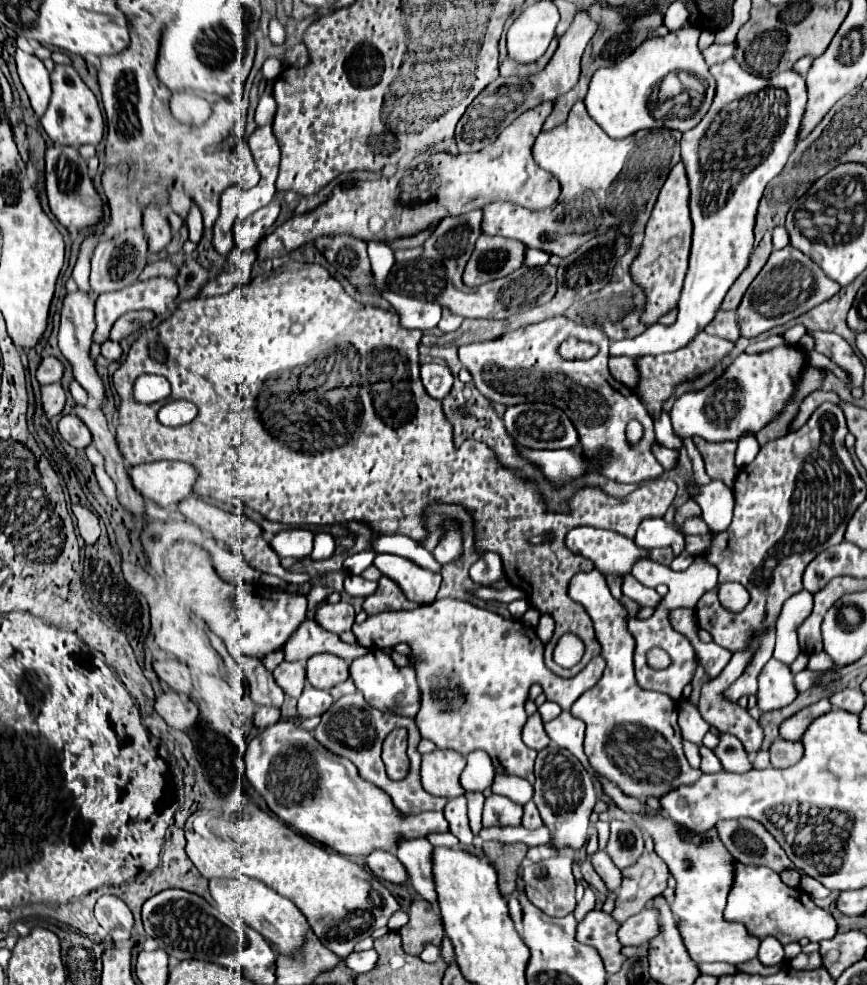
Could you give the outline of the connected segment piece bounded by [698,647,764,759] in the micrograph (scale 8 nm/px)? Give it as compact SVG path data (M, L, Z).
M746 647L746 649L742 649L742 651L736 651L736 653L732 655L730 663L728 663L728 665L724 667L724 671L720 673L720 677L714 677L714 679L710 679L710 681L706 681L706 683L702 685L702 689L700 689L700 701L698 701L698 711L700 711L700 715L704 717L704 721L710 723L710 725L712 725L714 729L718 729L720 733L730 733L730 735L738 737L738 739L742 741L748 757L754 759L754 757L758 755L760 747L762 747L764 731L762 731L760 723L758 723L746 709L738 707L738 703L728 701L726 695L724 695L726 689L742 675L742 671L744 671L744 667L748 665L750 657L752 657L752 647Z

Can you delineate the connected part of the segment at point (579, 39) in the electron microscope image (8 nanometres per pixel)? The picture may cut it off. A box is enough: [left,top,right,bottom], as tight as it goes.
[532,11,596,101]

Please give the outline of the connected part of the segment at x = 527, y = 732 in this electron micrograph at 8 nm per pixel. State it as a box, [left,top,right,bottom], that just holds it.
[522,713,551,751]

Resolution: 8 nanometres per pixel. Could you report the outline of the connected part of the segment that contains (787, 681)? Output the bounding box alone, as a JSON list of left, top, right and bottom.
[758,659,796,711]

